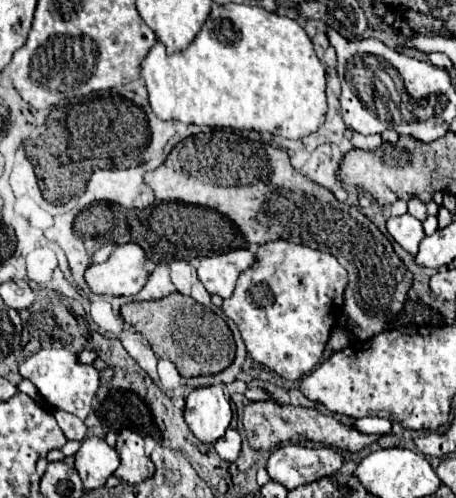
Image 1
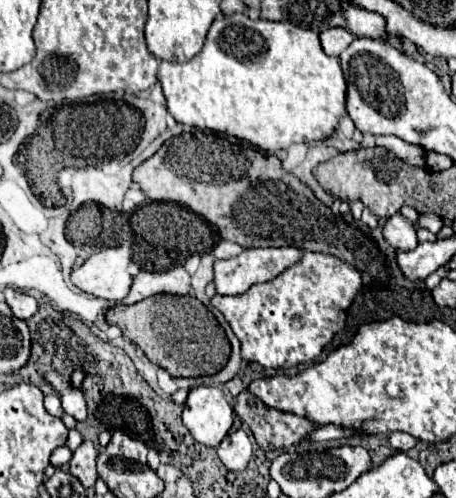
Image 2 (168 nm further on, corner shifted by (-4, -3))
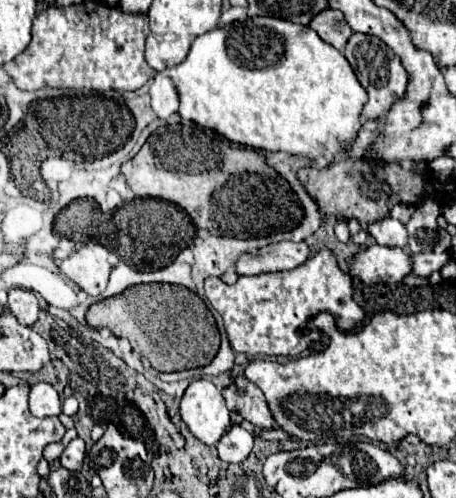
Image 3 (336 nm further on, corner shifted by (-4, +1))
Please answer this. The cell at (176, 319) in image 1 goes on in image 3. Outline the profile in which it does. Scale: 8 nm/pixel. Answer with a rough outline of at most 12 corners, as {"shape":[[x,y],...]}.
{"shape":[[139,284],[95,302],[159,372],[211,364],[221,336],[207,304],[177,284]]}

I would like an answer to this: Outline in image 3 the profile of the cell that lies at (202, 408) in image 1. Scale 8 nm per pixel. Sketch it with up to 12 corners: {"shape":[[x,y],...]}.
{"shape":[[189,384],[181,420],[203,444],[217,444],[231,422],[221,390]]}

